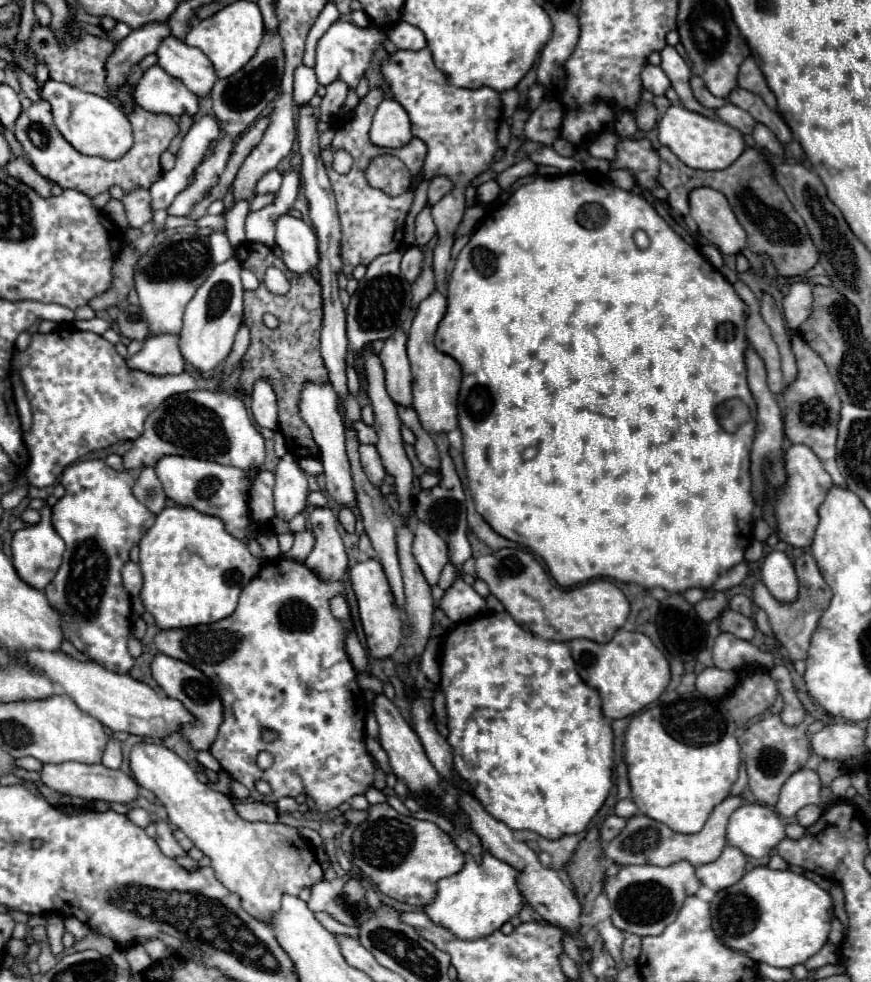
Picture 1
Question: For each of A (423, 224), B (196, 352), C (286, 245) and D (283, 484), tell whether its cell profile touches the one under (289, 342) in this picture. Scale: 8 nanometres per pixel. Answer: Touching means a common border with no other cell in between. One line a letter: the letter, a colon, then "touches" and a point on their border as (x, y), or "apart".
A: apart
B: touches (243, 306)
C: touches (291, 270)
D: touches (292, 455)

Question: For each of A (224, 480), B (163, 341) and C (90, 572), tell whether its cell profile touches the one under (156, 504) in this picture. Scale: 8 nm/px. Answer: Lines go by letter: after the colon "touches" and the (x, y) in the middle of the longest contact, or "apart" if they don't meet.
A: touches (161, 484)
B: apart
C: touches (140, 500)

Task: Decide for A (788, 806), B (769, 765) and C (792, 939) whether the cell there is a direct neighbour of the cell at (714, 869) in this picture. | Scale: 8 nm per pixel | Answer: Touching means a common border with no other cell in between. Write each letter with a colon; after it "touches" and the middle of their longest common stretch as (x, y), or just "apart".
A: apart
B: apart
C: touches (731, 884)

